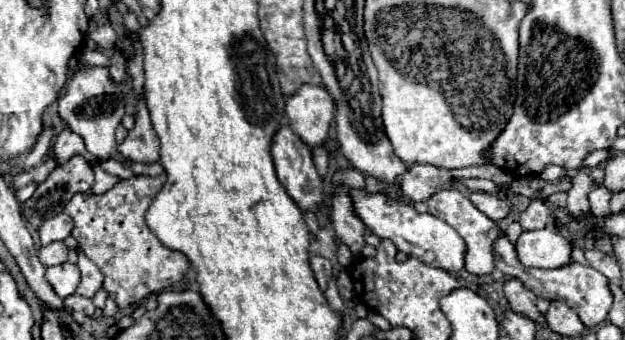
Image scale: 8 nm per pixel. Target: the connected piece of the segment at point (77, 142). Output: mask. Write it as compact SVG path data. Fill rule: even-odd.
M64 128L58 138L54 140L54 146L52 146L52 154L56 158L56 164L64 164L68 162L70 158L74 156L84 156L89 162L98 162L97 158L94 158L89 152L86 152L86 146L82 142L82 138L74 132L70 132L68 128Z

